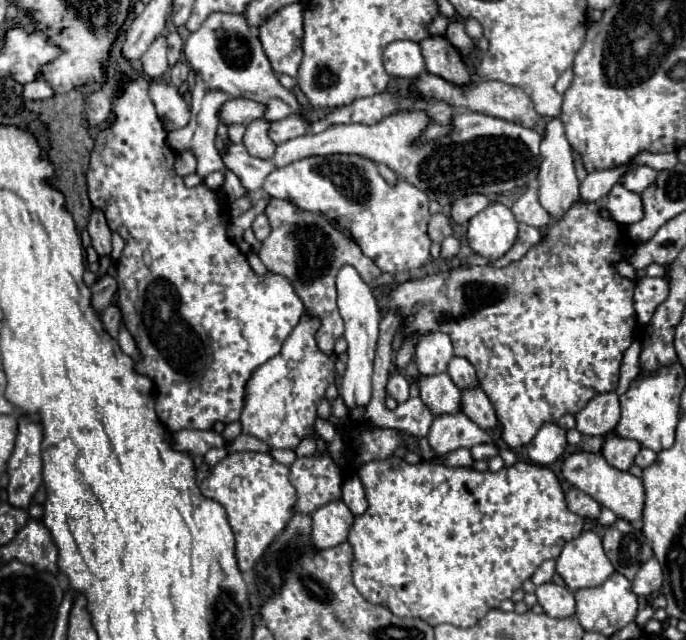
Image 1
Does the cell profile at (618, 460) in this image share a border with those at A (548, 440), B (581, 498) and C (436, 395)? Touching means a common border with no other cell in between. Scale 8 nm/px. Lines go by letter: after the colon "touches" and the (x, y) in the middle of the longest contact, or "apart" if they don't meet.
A: apart
B: apart
C: apart

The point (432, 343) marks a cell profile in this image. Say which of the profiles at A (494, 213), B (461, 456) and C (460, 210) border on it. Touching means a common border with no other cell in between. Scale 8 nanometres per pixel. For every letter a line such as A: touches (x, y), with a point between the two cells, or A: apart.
A: apart
B: apart
C: apart

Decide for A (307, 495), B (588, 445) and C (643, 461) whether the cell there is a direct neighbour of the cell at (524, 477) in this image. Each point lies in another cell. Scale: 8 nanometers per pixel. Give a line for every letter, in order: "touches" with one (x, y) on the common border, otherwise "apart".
A: touches (341, 485)
B: apart
C: apart

